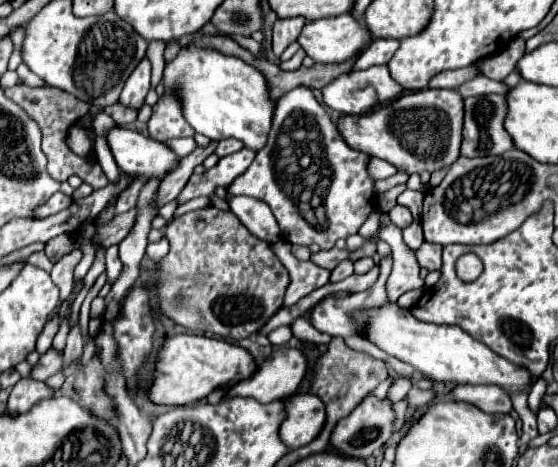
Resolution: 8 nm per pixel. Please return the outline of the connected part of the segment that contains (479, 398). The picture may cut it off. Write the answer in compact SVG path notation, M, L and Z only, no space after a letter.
M458 385L452 391L452 399L472 403L484 413L492 413L492 415L512 411L512 401L508 393L496 389L496 385Z

